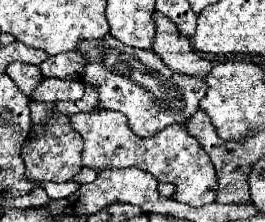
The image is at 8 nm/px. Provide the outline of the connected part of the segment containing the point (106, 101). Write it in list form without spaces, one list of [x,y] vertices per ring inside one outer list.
[[[111,34],[99,38],[99,40],[81,40],[75,48],[85,56],[85,72],[83,72],[83,82],[91,84],[99,92],[99,106],[103,110],[115,110],[127,116],[129,128],[141,136],[155,136],[159,130],[163,130],[169,124],[185,124],[197,110],[199,110],[199,100],[203,98],[205,92],[205,80],[203,78],[193,78],[187,74],[171,72],[167,66],[161,64],[161,58],[153,50],[141,50],[141,48],[131,48],[123,44],[121,40],[113,38]]]

